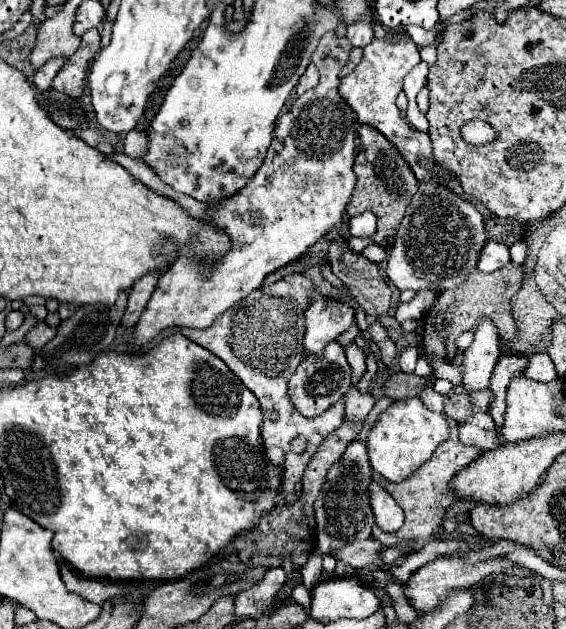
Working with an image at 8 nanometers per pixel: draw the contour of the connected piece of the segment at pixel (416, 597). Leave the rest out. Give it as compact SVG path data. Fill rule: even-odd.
M441 556L422 566L411 575L407 586L405 586L405 596L417 612L427 612L427 610L433 610L445 598L447 592L463 588L463 586L467 586L467 588L475 586L477 582L481 582L483 578L487 578L491 574L513 574L517 578L533 578L539 584L543 584L543 580L545 580L545 576L541 576L541 574L537 574L537 572L533 572L533 570L529 570L529 568L509 560L509 558L503 558L503 556L489 558L489 560L483 560L479 564L471 564L459 556Z

